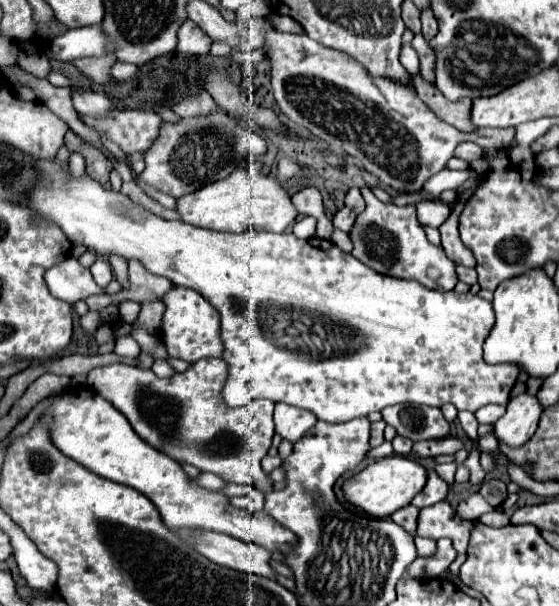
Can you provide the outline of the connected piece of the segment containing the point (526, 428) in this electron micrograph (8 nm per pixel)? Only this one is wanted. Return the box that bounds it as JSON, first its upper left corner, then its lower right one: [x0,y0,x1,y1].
[494,393,542,447]

